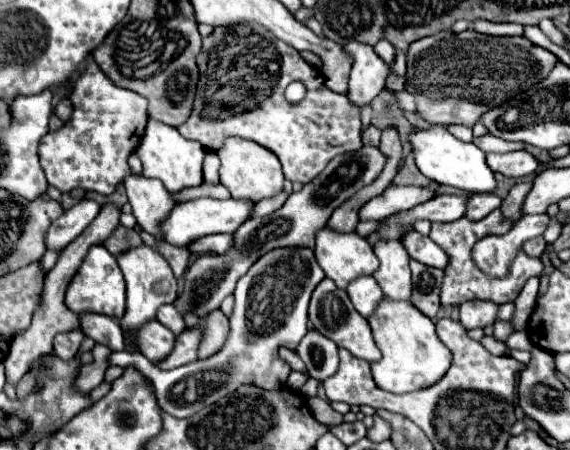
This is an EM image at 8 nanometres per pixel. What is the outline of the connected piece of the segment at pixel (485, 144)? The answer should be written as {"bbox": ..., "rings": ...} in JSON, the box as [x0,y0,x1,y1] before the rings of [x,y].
{"bbox":[473,135,527,153],"rings":[[[481,135],[481,137],[473,137],[473,143],[483,149],[485,153],[509,153],[509,151],[519,151],[525,149],[527,143],[513,143],[513,141],[503,141],[495,135]]]}

